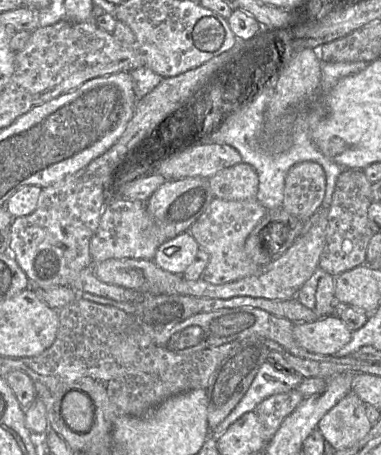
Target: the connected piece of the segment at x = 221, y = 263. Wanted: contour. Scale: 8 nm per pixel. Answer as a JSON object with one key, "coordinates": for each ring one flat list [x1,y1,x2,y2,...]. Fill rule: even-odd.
{"coordinates":[[213,198,188,230,199,248,203,248,209,254,209,262,201,279,214,285,220,285,253,275,262,268,248,257,245,252,245,243,267,211,256,199,229,201]]}

